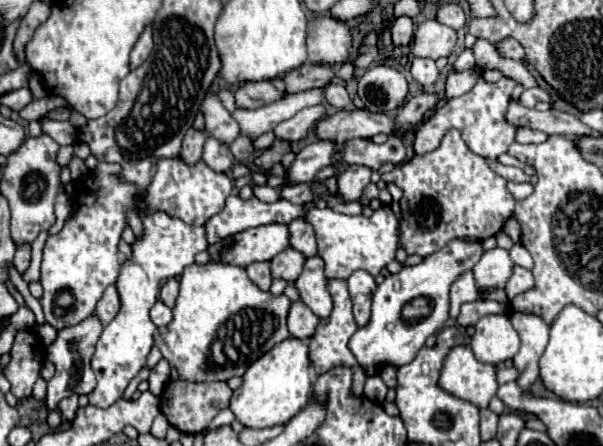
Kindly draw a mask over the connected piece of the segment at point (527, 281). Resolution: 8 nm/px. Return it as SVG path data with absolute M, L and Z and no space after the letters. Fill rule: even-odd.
M516 266L504 290L506 290L506 294L508 294L508 300L512 300L514 296L518 296L518 294L530 290L532 286L534 286L534 276L532 276L532 272L526 270L526 268Z

